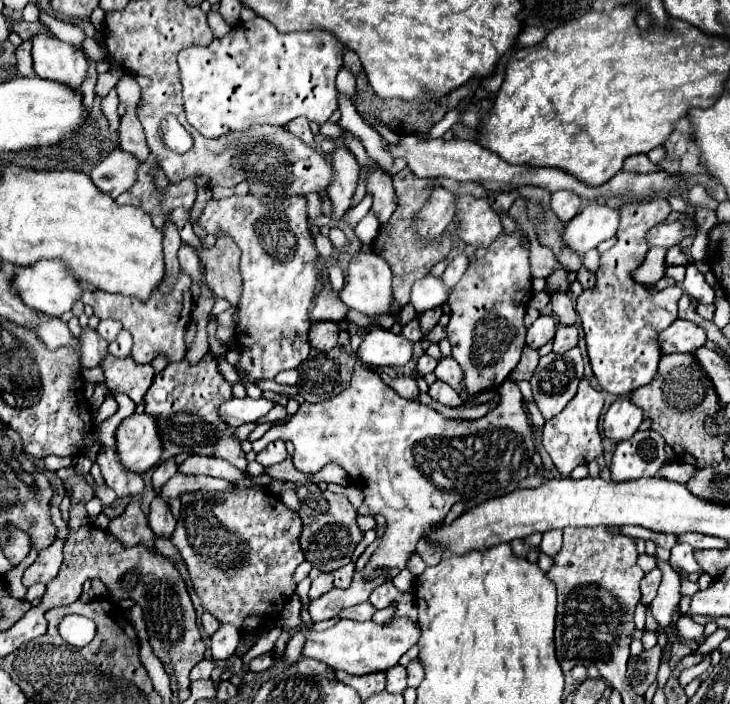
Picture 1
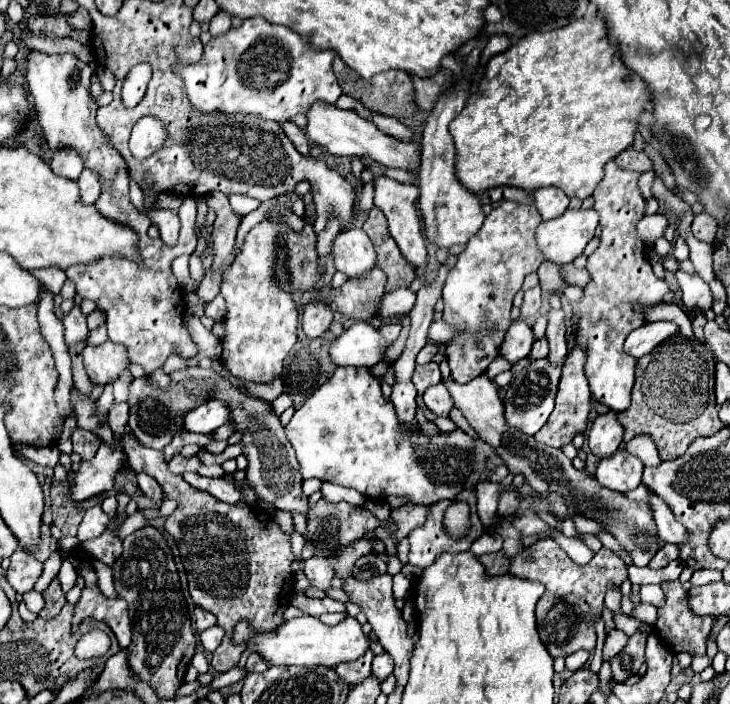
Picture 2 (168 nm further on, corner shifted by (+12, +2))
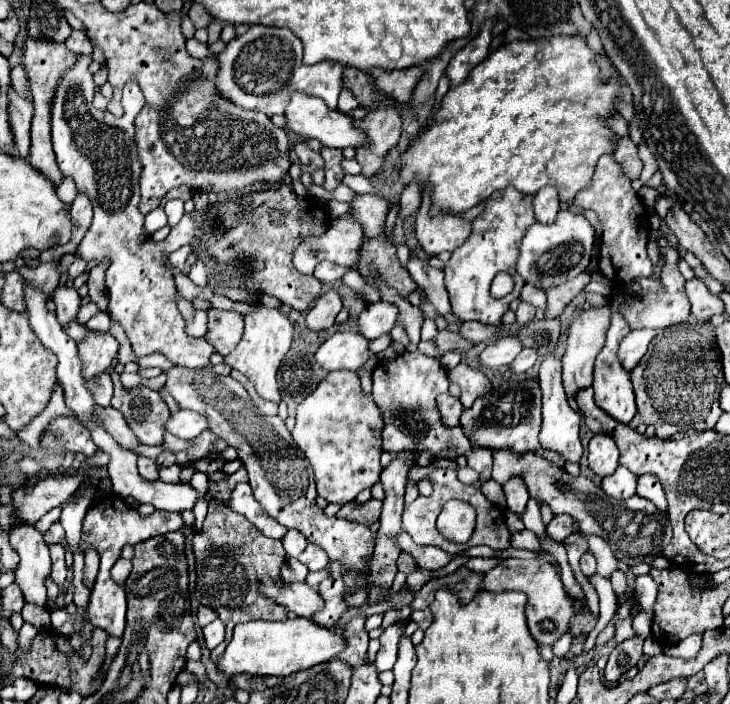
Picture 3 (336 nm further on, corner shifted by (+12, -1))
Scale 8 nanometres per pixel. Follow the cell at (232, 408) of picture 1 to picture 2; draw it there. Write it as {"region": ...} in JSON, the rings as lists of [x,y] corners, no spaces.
{"region":[[[210,399],[186,415],[184,427],[186,431],[194,431],[194,433],[212,433],[218,427],[226,425],[230,417],[232,417],[232,411],[226,403],[218,399]]]}

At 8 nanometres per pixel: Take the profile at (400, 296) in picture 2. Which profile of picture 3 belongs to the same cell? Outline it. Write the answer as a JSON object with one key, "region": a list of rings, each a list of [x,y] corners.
{"region":[[[376,302],[366,306],[366,310],[358,316],[358,332],[364,338],[376,340],[382,334],[388,334],[398,318],[398,310],[394,304]]]}

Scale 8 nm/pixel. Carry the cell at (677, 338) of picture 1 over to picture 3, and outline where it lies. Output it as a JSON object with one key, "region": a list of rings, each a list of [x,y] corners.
{"region":[[[632,330],[624,336],[624,340],[620,342],[620,348],[618,348],[618,360],[628,372],[646,354],[648,344],[654,336],[656,336],[656,330]]]}

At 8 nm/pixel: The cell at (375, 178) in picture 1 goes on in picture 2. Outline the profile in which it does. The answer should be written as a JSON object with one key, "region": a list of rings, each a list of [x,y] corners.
{"region":[[[376,177],[374,179],[374,205],[386,215],[388,219],[388,230],[396,241],[401,253],[414,265],[424,267],[426,265],[426,245],[422,237],[422,221],[418,211],[418,195],[420,189],[416,185],[404,185],[388,177]]]}

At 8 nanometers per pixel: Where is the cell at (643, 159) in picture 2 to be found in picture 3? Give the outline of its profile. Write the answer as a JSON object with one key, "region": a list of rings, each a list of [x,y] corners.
{"region":[[[630,136],[614,138],[614,152],[612,152],[612,156],[616,158],[616,162],[620,162],[620,166],[624,168],[624,172],[632,180],[640,176],[640,172],[642,172],[642,160],[638,158],[638,148],[630,140]]]}

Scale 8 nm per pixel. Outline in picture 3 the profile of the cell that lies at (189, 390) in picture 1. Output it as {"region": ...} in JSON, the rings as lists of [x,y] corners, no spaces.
{"region":[[[112,374],[112,378],[114,378],[112,406],[124,414],[138,442],[150,446],[162,444],[164,424],[168,420],[168,406],[162,400],[162,396],[148,388],[140,388],[140,392],[134,394],[134,388],[124,388],[122,384],[116,382],[116,374]]]}

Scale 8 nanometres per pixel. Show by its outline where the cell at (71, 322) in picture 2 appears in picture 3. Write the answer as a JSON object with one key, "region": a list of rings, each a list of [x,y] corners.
{"region":[[[58,286],[52,292],[52,300],[56,304],[56,316],[58,316],[58,322],[62,326],[66,326],[68,322],[72,322],[76,318],[78,308],[80,308],[80,296],[78,296],[76,288],[72,288],[72,286]]]}

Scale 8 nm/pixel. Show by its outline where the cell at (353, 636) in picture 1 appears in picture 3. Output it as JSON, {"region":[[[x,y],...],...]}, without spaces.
{"region":[[[288,618],[280,622],[244,622],[234,628],[234,636],[220,656],[216,668],[224,678],[234,678],[236,674],[248,676],[290,676],[298,670],[312,668],[314,664],[330,662],[346,646],[342,636],[336,636],[334,630],[316,626],[308,618]]]}

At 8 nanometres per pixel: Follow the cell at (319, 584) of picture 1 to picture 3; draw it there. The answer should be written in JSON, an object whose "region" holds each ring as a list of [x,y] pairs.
{"region":[[[308,542],[306,550],[298,556],[298,560],[302,564],[308,566],[308,570],[324,570],[324,566],[328,566],[328,554],[324,554],[324,550],[320,546],[316,546],[314,542]]]}

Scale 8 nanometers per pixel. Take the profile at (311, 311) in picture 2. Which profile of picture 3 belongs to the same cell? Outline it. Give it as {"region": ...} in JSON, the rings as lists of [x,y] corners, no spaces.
{"region":[[[336,290],[324,292],[306,314],[308,328],[310,330],[326,330],[326,328],[330,328],[334,324],[334,320],[336,320],[336,314],[340,312],[338,306],[342,306],[342,300],[340,300],[338,292]]]}

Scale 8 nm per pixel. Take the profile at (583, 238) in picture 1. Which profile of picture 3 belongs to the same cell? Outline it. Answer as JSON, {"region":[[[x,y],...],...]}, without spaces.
{"region":[[[562,210],[558,212],[552,224],[534,222],[526,230],[522,244],[520,244],[520,256],[516,262],[516,270],[524,278],[526,284],[548,290],[552,286],[572,280],[576,274],[586,270],[590,256],[592,256],[592,244],[594,244],[594,228],[590,226],[590,222],[580,214]]]}

